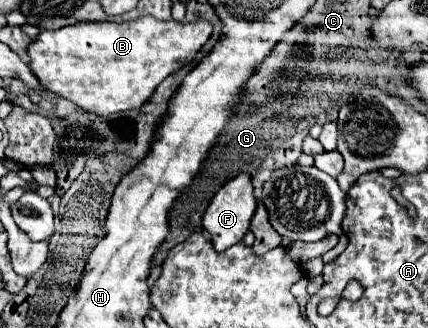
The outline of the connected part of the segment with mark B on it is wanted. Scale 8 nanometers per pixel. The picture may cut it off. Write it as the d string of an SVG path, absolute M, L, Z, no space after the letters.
M138 17L126 23L76 23L62 27L58 31L42 31L38 39L28 47L30 69L38 77L44 89L80 105L82 109L96 115L112 115L128 109L142 107L152 99L154 89L172 73L192 63L196 53L212 35L212 25L206 21L180 23L180 21L160 21L154 17Z

